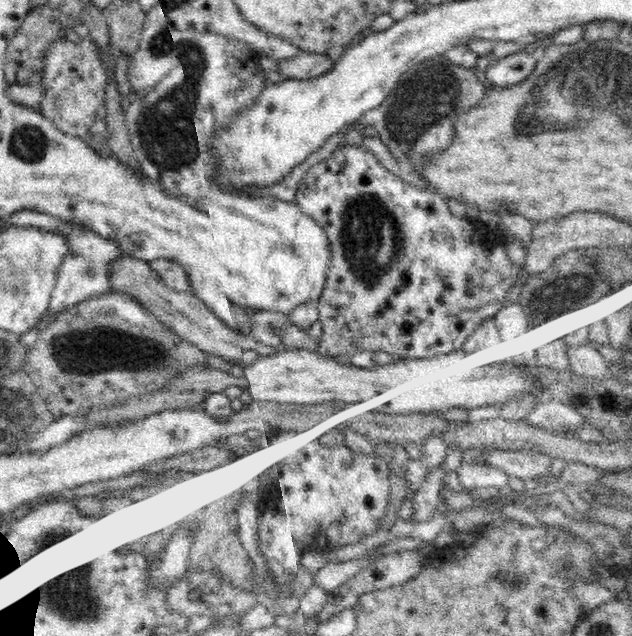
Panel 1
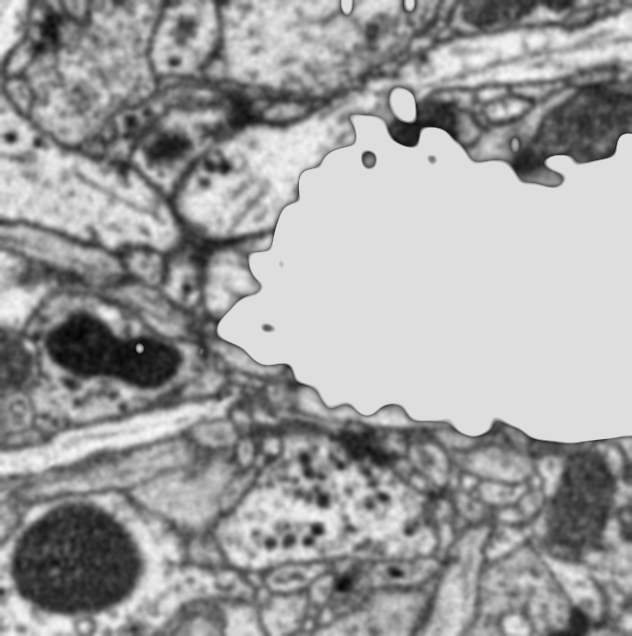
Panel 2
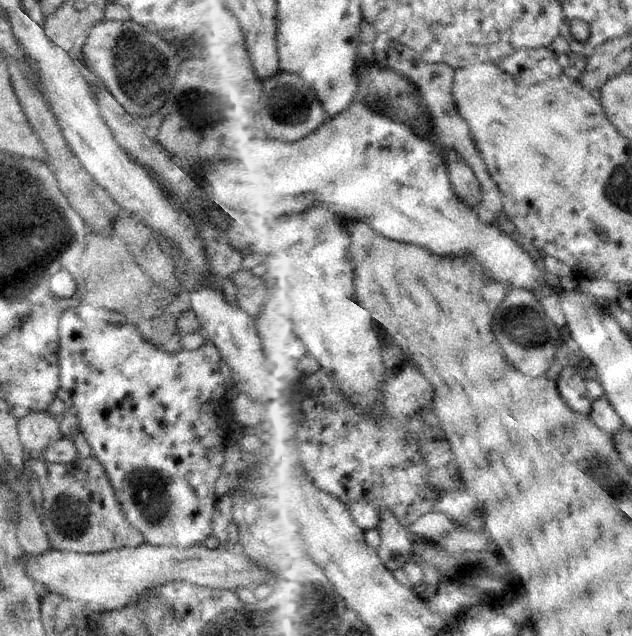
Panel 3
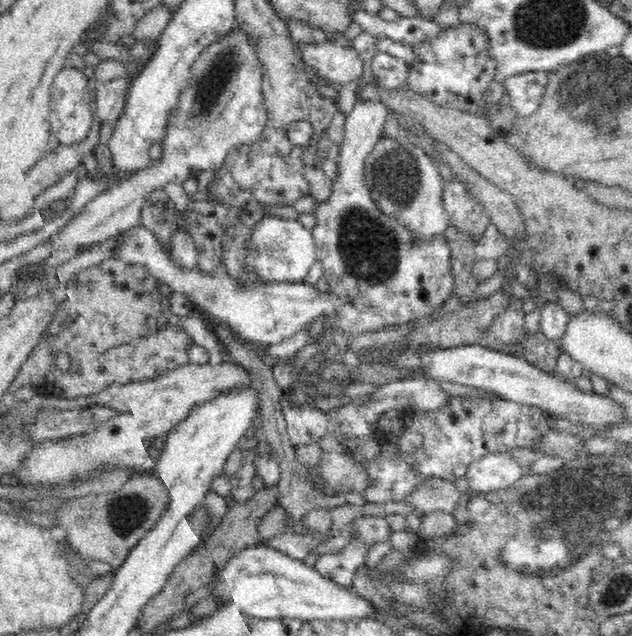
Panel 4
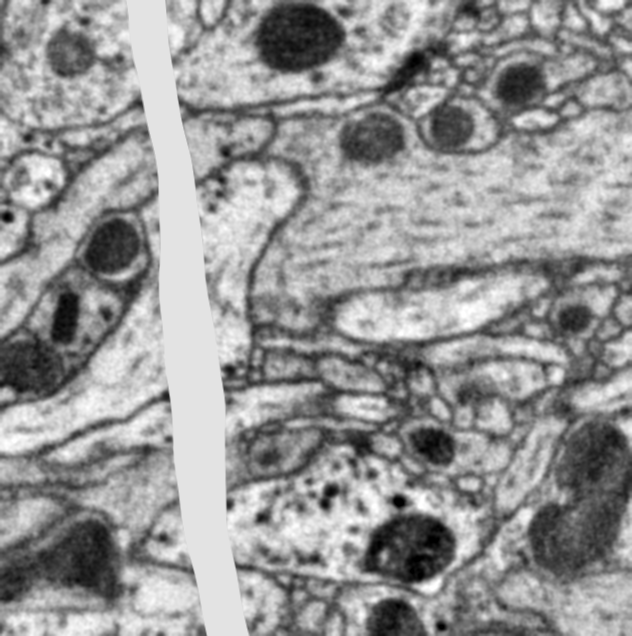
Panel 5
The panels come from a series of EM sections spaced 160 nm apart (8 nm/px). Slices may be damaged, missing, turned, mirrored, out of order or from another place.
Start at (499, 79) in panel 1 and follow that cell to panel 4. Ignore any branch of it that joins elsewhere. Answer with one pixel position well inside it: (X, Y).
(526, 90)

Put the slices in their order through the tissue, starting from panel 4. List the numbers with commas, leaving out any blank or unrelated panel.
4, 1, 2, 3, 5

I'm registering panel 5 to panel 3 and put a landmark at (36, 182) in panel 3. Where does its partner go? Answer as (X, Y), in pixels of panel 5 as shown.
(31, 522)

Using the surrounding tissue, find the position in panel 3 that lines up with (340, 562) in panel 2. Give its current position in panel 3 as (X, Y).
(110, 454)

